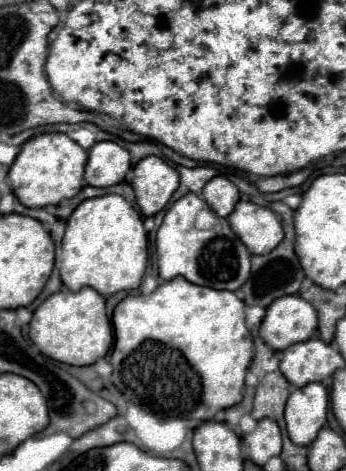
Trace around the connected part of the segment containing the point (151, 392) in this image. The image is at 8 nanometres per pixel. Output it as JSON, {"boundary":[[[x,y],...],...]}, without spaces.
{"boundary":[[[182,276],[162,282],[152,294],[126,296],[114,310],[116,342],[112,350],[112,382],[136,406],[160,418],[212,420],[218,410],[242,400],[244,376],[254,356],[252,334],[244,322],[244,302],[234,292],[220,292],[184,280]]]}

